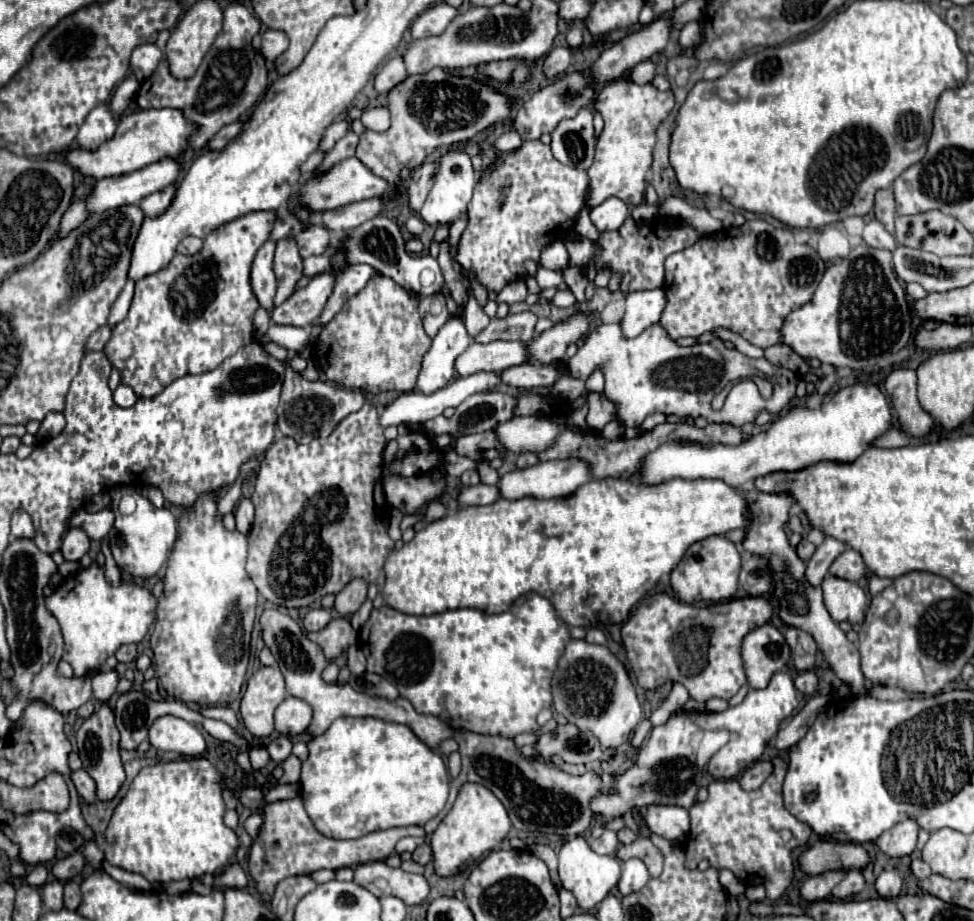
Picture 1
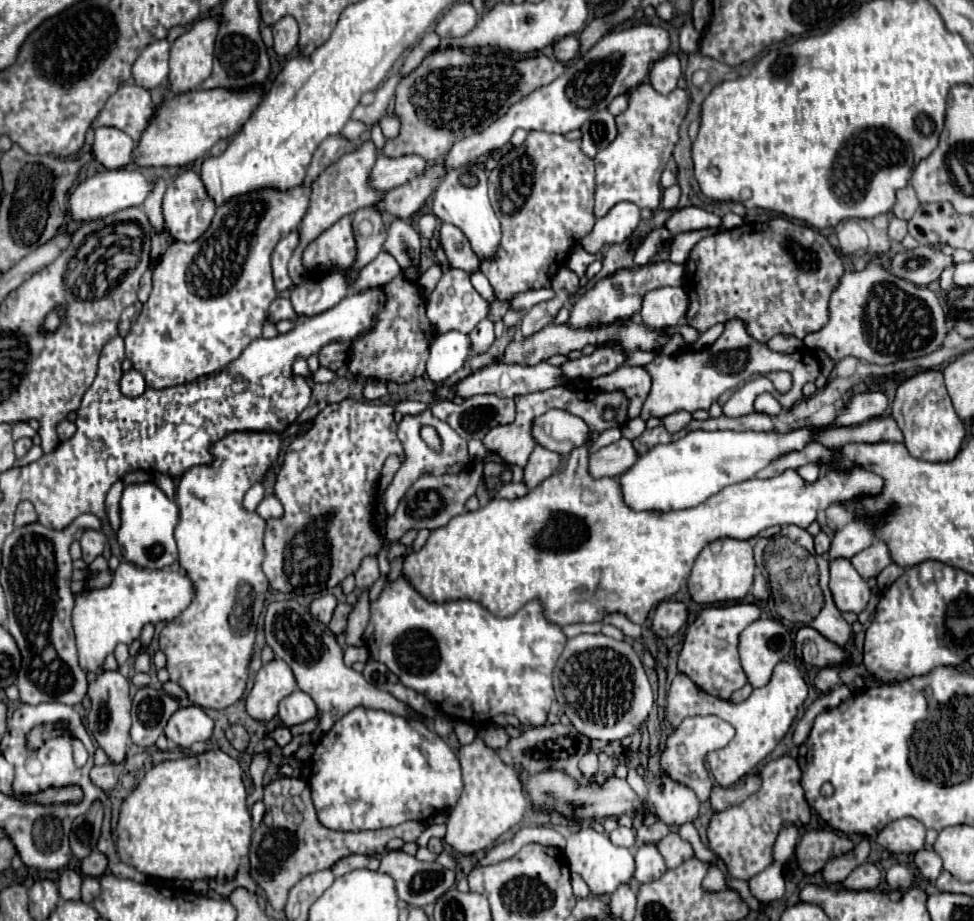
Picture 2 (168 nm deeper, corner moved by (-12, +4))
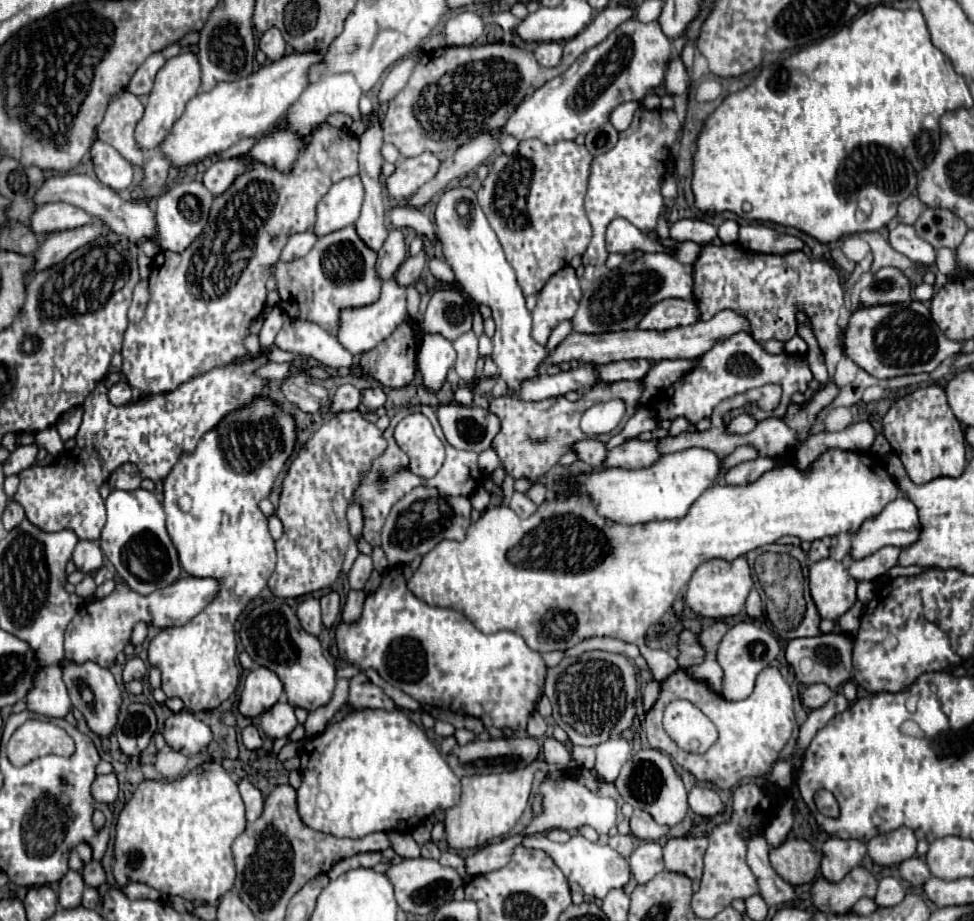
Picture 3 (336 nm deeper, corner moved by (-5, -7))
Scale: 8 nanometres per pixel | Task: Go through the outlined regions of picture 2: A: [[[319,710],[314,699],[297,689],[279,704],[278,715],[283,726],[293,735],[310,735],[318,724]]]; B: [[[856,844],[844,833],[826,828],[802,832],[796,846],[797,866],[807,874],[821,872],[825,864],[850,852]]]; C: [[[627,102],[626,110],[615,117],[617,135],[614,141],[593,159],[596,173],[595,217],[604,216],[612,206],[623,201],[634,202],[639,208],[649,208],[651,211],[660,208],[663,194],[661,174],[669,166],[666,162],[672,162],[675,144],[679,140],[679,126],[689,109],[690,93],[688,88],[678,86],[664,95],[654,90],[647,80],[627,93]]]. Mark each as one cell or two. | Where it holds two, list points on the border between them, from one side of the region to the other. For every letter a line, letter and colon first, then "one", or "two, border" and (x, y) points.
A: two, border (317, 716), (302, 722), (288, 727)
B: one
C: one

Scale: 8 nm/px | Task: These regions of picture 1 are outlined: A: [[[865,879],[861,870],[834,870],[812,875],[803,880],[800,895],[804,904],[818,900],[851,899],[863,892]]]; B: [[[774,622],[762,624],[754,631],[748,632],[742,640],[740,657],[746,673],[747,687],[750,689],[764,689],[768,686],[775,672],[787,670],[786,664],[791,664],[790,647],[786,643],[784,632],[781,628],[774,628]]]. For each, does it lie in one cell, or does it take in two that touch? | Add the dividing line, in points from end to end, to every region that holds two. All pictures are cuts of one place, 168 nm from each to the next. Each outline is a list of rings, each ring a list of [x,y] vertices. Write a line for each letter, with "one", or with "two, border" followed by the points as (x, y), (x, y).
A: two, border (847, 871), (845, 876), (830, 892), (830, 897)
B: one

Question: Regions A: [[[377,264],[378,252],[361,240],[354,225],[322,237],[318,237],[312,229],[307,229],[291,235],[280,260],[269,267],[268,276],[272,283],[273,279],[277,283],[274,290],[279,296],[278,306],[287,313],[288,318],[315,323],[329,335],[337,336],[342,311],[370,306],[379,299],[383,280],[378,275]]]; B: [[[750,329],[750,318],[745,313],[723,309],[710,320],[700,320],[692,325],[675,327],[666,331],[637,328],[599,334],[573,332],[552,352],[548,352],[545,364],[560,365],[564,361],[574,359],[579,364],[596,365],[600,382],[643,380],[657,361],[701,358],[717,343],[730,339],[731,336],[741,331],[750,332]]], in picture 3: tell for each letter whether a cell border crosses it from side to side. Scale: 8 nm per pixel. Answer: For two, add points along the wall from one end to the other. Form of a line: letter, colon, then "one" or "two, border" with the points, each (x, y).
A: two, border (318, 237), (313, 246), (302, 256), (291, 260), (279, 260)
B: two, border (655, 361), (647, 358), (635, 358), (607, 362), (596, 366)

